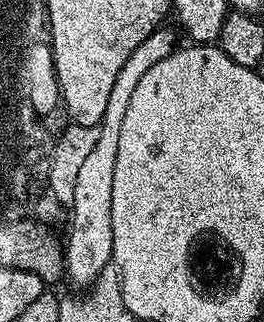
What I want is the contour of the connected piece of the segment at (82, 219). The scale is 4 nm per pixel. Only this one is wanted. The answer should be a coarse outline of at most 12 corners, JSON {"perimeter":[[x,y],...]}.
{"perimeter":[[161,24],[122,64],[74,183],[67,281],[112,262],[114,164],[134,88],[178,49]]}

